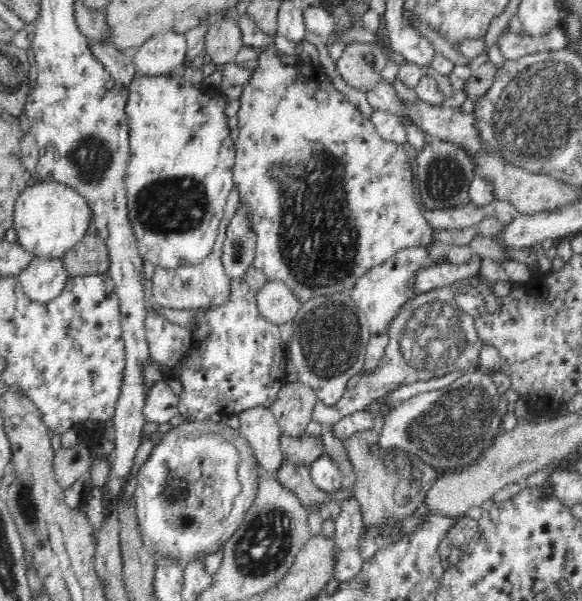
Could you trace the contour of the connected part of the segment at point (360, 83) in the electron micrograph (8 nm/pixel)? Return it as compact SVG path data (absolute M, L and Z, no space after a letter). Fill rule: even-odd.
M351 42L345 44L342 55L335 62L337 72L350 87L368 91L382 81L386 55L374 44Z

